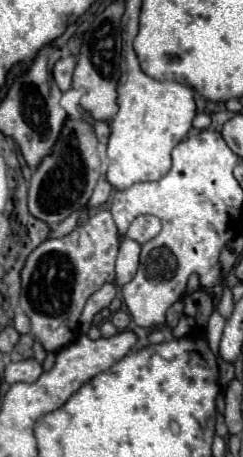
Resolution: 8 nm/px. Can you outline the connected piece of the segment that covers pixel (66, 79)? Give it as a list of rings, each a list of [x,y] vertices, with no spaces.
[[[71,55],[71,57],[65,57],[65,59],[59,59],[55,63],[55,69],[53,69],[53,77],[55,77],[55,83],[61,91],[69,91],[71,89],[71,77],[73,77],[73,69],[77,65],[77,59]]]

